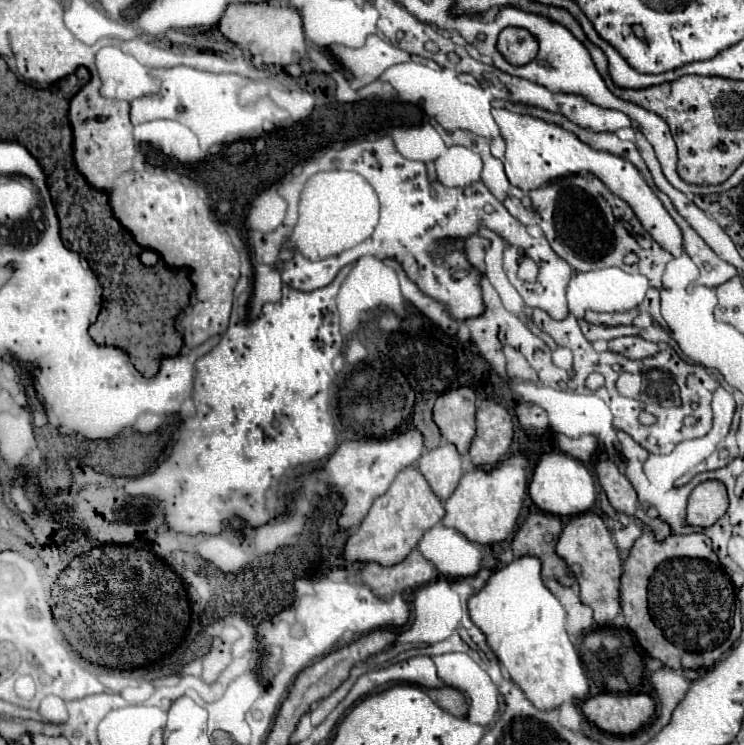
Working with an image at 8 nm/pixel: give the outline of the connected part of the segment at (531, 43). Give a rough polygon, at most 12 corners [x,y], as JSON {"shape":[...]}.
{"shape":[[506,28],[498,50],[510,64],[528,64],[538,40],[524,28]]}

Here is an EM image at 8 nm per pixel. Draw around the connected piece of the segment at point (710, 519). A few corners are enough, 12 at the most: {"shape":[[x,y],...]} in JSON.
{"shape":[[698,484],[686,524],[708,528],[728,510],[726,486]]}

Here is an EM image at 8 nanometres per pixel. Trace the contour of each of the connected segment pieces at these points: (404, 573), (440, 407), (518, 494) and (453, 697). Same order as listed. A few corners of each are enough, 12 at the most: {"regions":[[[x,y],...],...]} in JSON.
{"regions":[[[414,548],[402,562],[370,562],[364,582],[380,596],[422,586],[436,576]],[[462,386],[438,396],[434,422],[460,454],[476,434],[476,396]],[[530,458],[466,472],[444,524],[470,542],[506,540],[518,522]],[[456,688],[426,690],[448,714],[466,716],[468,702]]]}

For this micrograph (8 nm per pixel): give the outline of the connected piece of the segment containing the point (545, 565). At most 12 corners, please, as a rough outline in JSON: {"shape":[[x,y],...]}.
{"shape":[[532,512],[512,540],[514,556],[542,560],[542,574],[572,586],[556,554],[562,520]]}

